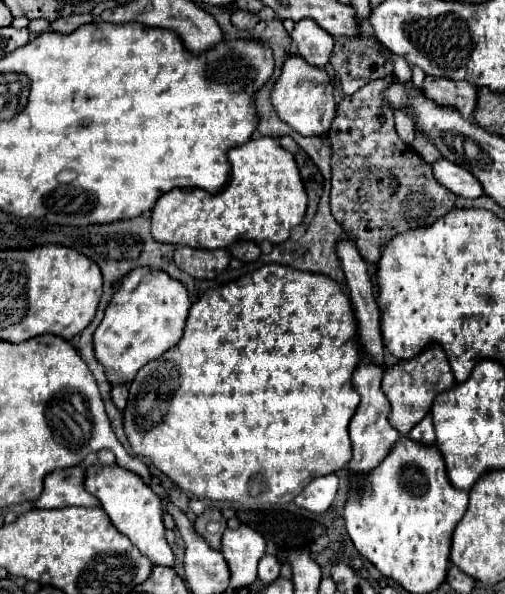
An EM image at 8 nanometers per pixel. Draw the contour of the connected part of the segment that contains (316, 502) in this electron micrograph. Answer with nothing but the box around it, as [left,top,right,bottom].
[295,474,339,514]

